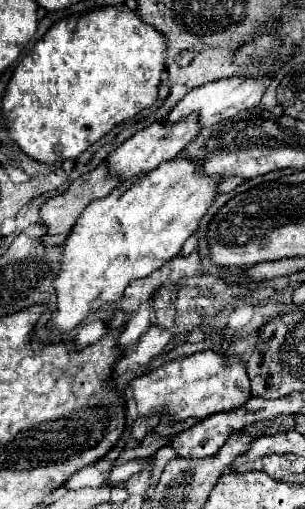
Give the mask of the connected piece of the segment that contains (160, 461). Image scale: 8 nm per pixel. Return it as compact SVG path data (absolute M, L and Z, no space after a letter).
M163 447L163 449L159 449L157 453L155 453L155 473L153 473L153 477L151 477L151 483L149 483L149 489L155 489L155 485L157 485L157 481L159 481L159 475L161 475L161 471L163 471L163 467L169 463L169 459L173 459L173 457L177 457L177 453L175 453L175 449L171 451L169 447Z

